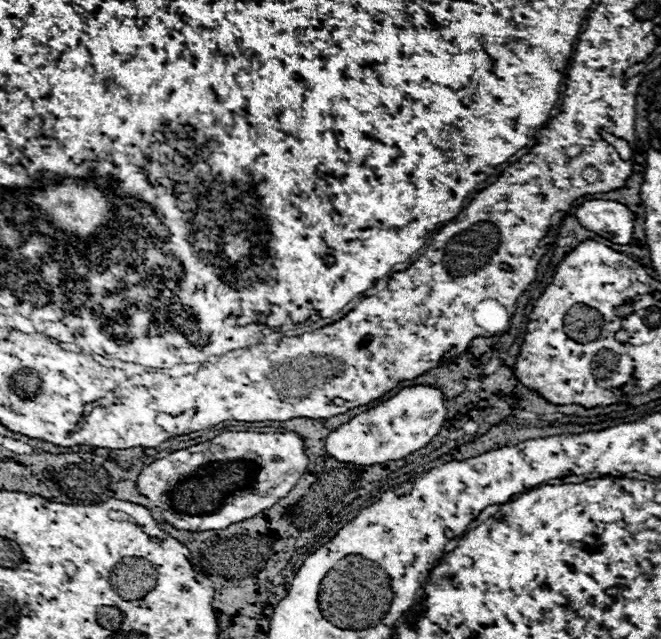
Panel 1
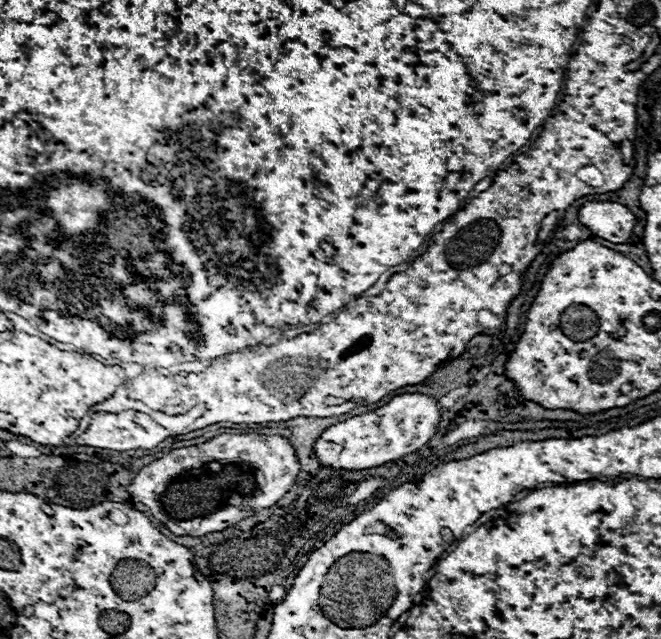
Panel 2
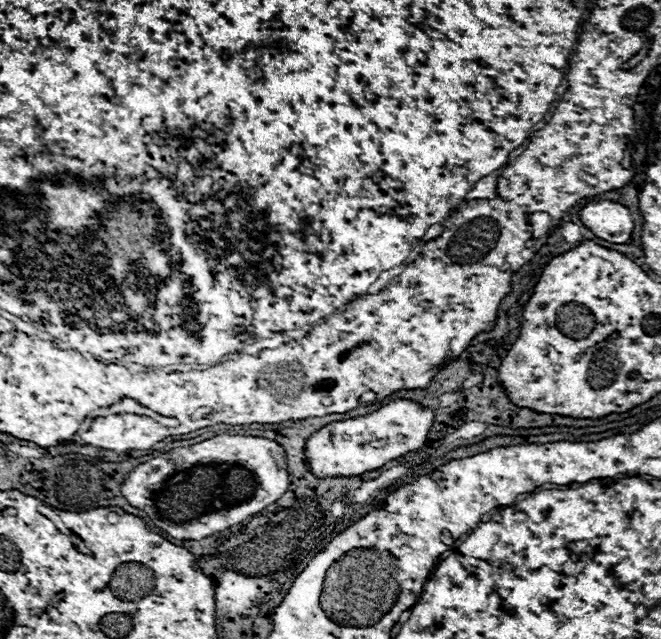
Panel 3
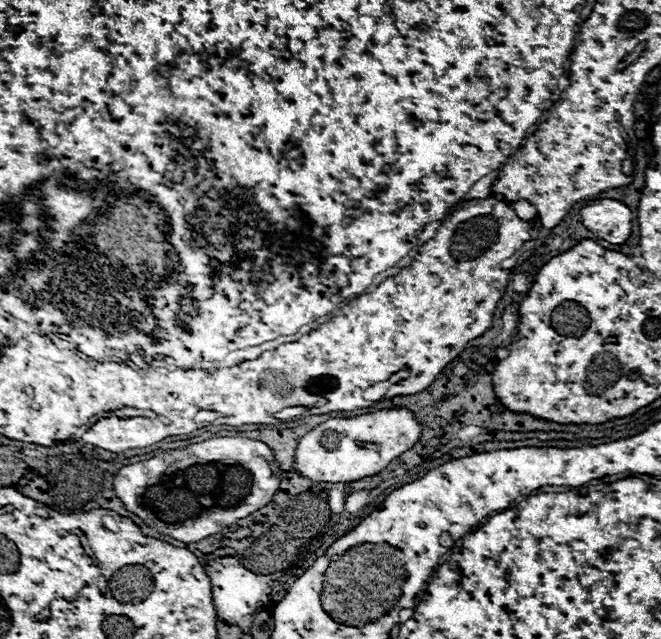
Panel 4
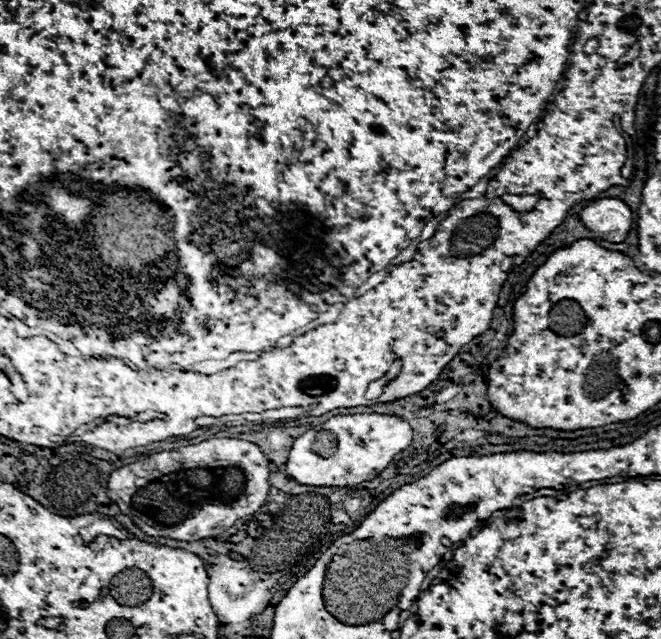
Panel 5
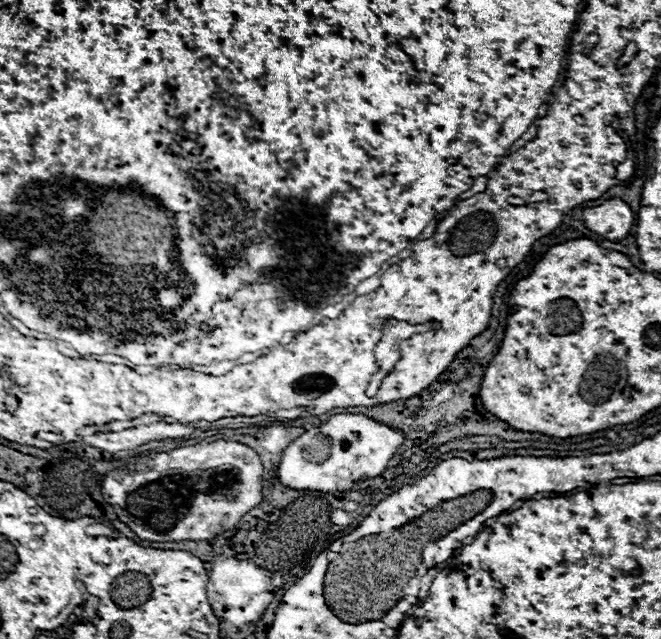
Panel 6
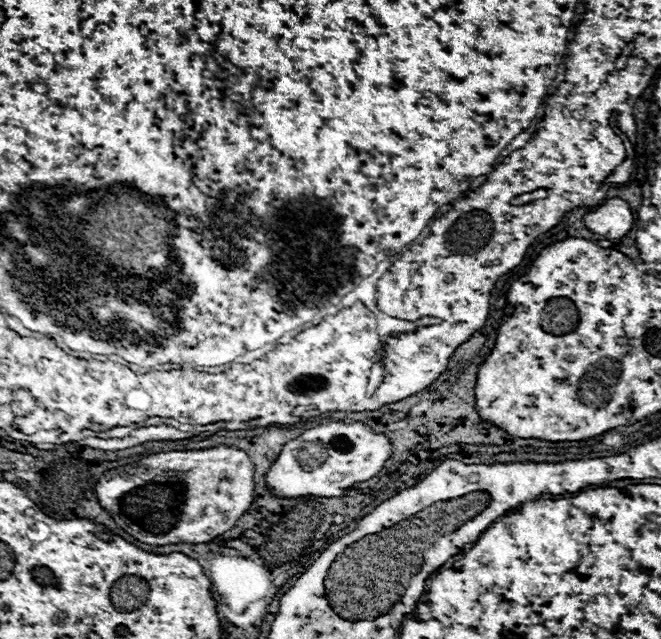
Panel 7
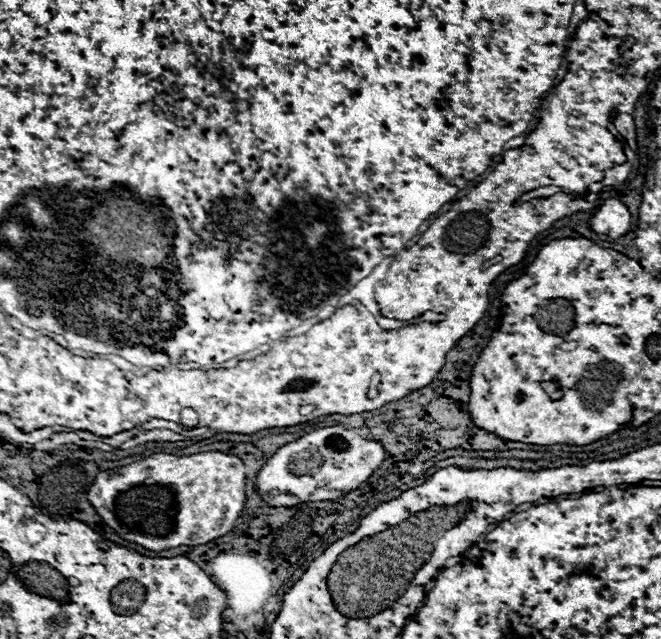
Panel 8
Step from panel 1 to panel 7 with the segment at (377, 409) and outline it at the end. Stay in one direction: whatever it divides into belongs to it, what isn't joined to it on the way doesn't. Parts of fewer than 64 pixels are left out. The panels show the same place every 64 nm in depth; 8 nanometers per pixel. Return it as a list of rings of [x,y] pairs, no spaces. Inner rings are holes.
[[[330,422],[306,430],[296,440],[288,442],[266,474],[266,488],[276,498],[322,496],[340,498],[358,482],[376,476],[392,454],[392,444],[384,434],[374,434],[362,422]]]

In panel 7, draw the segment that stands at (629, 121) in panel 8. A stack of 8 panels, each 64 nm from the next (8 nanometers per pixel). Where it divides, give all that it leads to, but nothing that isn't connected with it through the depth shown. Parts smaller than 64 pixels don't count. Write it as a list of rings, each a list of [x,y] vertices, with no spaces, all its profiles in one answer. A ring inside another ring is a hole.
[[[619,115],[616,124],[620,128],[620,132],[624,132],[628,137],[633,137],[634,132],[636,132],[636,123],[633,115]]]

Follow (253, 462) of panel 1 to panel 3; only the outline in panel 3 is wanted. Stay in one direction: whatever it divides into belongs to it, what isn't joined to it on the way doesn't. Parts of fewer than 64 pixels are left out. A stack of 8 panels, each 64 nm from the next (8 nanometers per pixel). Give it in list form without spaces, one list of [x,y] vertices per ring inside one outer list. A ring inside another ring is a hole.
[[[222,434],[194,446],[174,448],[138,464],[122,482],[120,492],[130,506],[142,510],[156,528],[172,538],[202,540],[274,504],[288,484],[290,474],[284,450],[276,442]]]

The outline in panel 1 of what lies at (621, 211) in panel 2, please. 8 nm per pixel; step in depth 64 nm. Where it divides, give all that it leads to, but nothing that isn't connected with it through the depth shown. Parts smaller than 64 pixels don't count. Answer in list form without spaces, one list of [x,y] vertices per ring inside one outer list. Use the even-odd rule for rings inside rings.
[[[588,200],[576,210],[576,218],[584,228],[614,244],[628,244],[632,238],[634,214],[620,202]]]

